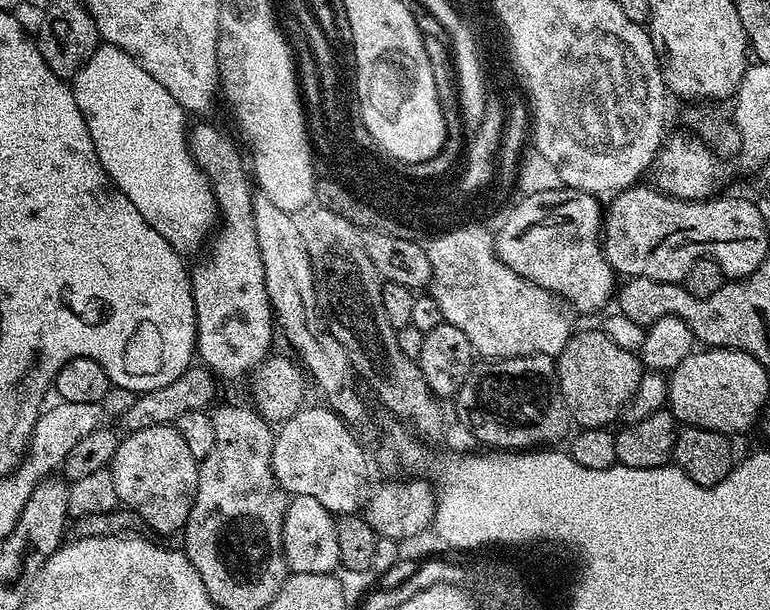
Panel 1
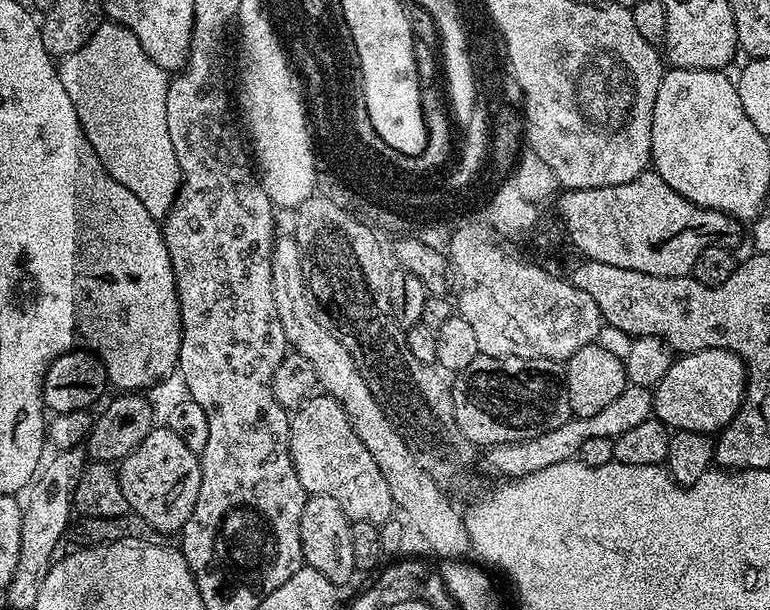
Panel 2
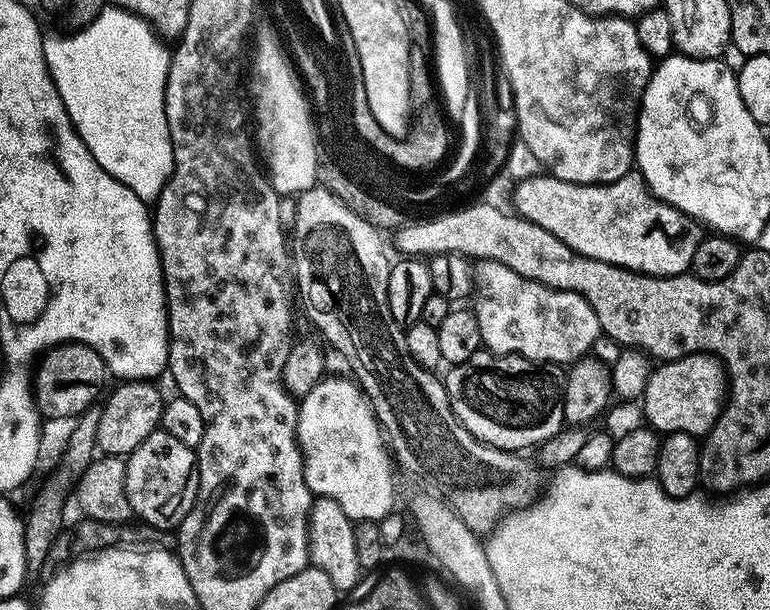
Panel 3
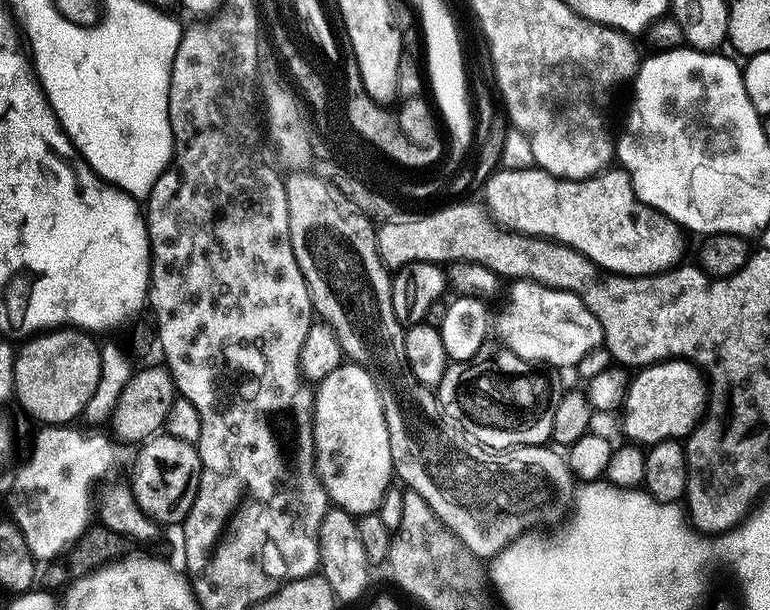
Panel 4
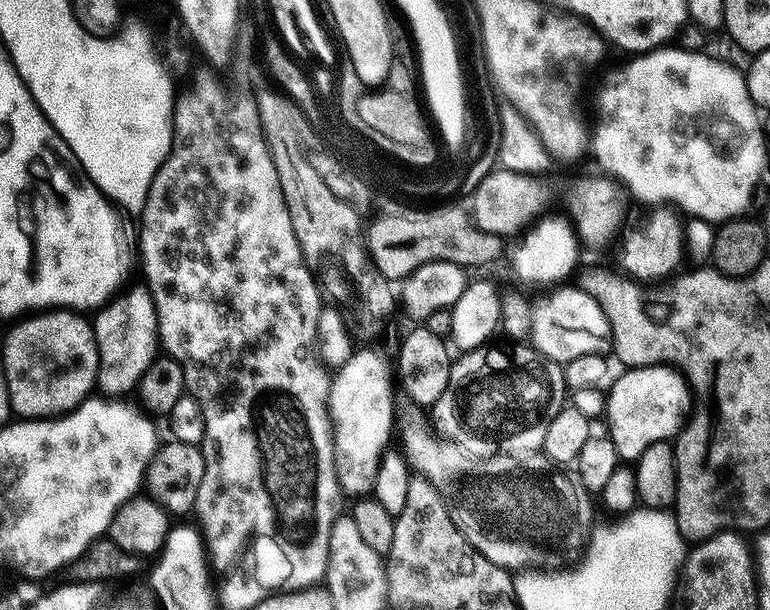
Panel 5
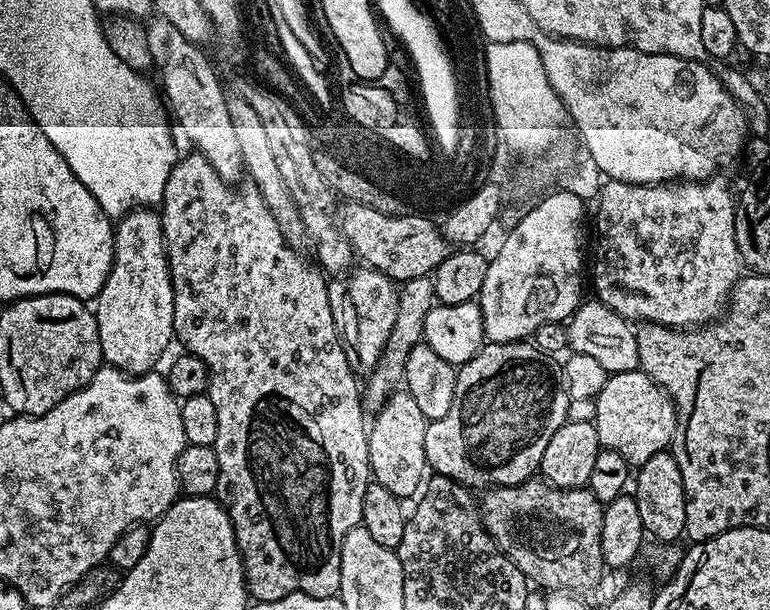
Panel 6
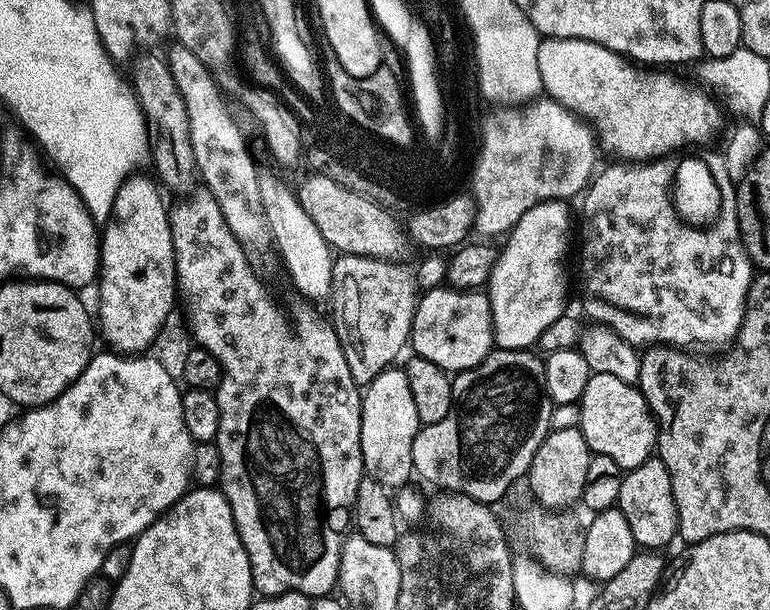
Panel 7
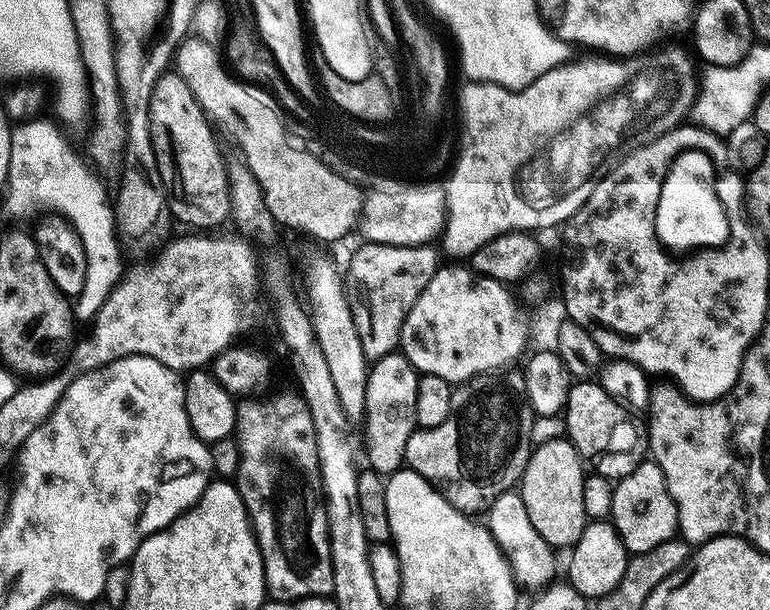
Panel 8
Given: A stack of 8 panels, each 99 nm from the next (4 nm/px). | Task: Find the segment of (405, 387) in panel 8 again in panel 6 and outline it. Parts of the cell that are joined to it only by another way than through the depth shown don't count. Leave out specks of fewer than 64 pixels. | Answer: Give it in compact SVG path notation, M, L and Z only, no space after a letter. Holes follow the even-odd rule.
M396 390L383 404L379 405L377 412L380 413L373 418L372 426L370 422L366 432L368 441L366 464L370 472L372 468L371 479L375 483L386 486L390 494L401 498L415 497L421 487L422 477L425 475L426 421L422 410L418 410L414 398L410 398L408 391Z

